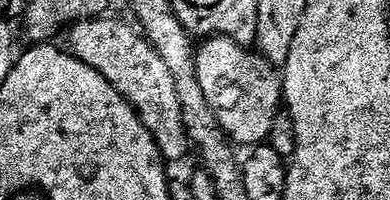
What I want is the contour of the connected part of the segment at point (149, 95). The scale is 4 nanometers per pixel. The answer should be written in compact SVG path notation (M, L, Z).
M80 18L66 29L67 44L71 55L85 62L97 74L101 74L129 102L129 106L141 118L145 130L153 138L159 155L164 161L179 160L189 149L187 131L181 122L181 102L177 102L177 90L173 86L173 74L169 74L169 66L165 66L165 58L157 54L157 50L147 41L146 36L140 34L134 27L130 28L123 20L99 20L103 18Z

